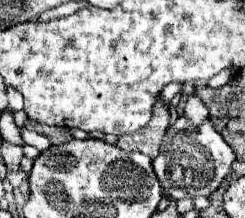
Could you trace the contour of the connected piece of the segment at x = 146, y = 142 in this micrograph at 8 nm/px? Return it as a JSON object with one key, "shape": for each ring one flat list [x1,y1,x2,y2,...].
{"shape":[[159,97,153,107,153,117,151,121,135,135,121,135,117,145,125,151,139,151,147,157,157,157,159,155,159,145,165,135,167,125,163,125,163,119,169,119,169,107,163,103]]}

